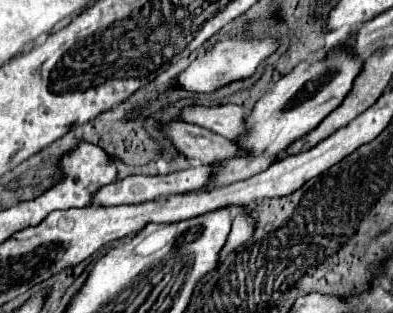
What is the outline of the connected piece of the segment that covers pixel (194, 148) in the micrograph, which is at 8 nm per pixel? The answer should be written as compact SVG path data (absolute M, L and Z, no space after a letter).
M176 122L168 128L168 134L170 134L174 146L186 158L196 158L202 164L214 164L214 162L246 156L246 152L232 140L218 136L216 132L210 132L196 124Z

